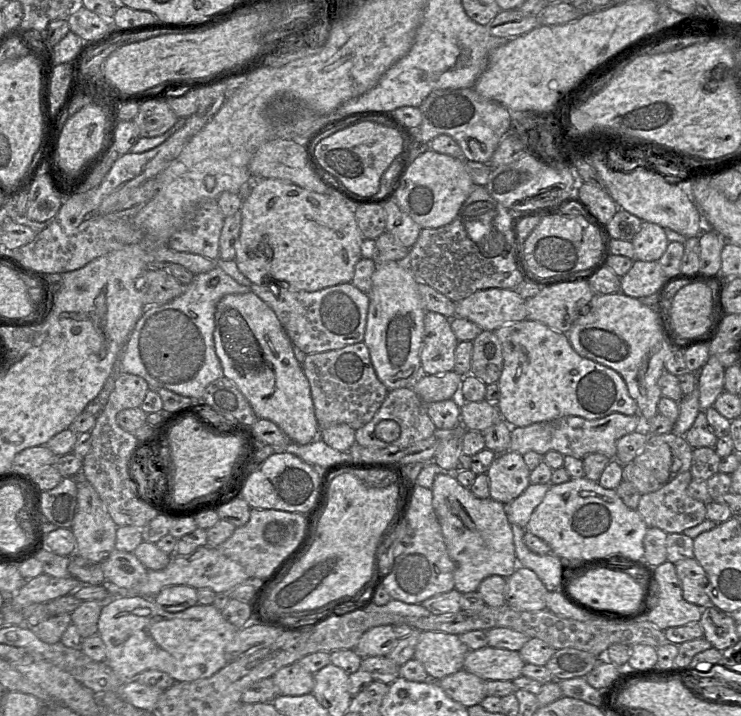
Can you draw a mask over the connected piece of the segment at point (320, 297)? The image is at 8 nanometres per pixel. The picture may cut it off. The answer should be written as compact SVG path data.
M269 282L271 283L266 283L266 285L252 283L250 290L274 311L292 344L297 346L306 355L341 349L347 345L364 340L369 297L368 294L353 286L351 282L330 286L314 292L283 289L281 283L287 282Z

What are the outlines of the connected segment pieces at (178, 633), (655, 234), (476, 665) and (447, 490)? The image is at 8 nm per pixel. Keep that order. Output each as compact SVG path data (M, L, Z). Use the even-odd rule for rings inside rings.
M115 591L114 595L103 603L99 619L97 633L101 637L106 647L106 660L105 662L120 676L120 687L130 680L135 680L135 677L145 670L159 670L167 673L174 679L175 682L190 682L198 679L208 678L218 672L226 664L225 648L227 644L234 638L238 628L228 622L214 605L202 605L197 603L180 612L167 612L153 601L153 597L143 597L136 594L128 594L126 592Z
M647 221L642 222L639 232L631 242L635 259L641 261L658 261L669 244L665 228Z
M486 646L469 650L463 669L484 681L513 681L522 676L524 665L518 651Z
M443 472L436 475L431 490L433 507L444 542L455 565L454 589L460 593L474 592L489 576L511 576L519 565L511 524L506 515L506 505L490 497L477 498L469 488L457 481L454 473Z

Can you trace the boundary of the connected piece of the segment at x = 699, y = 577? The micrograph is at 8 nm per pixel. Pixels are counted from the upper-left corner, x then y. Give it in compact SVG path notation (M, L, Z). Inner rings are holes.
M695 558L681 560L675 567L684 600L705 607L711 600L706 592L709 580L704 569Z

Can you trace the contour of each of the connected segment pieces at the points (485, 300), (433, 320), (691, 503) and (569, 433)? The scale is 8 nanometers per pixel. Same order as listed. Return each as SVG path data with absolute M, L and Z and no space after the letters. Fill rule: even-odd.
M489 288L456 302L456 317L467 319L482 331L527 319L526 299L517 290Z
M426 312L420 352L422 374L442 375L454 371L458 344L451 329L451 319L436 312Z
M690 470L685 471L662 485L657 491L641 495L637 511L648 527L659 528L667 534L682 533L706 519L706 503L688 494L688 485L692 479Z
M612 413L604 418L587 420L579 416L564 416L559 419L531 424L526 427L511 427L509 450L521 455L529 451L545 455L548 451L557 451L563 456L583 459L591 453L599 453L610 460L616 458L616 443L622 436L643 428L641 415Z

